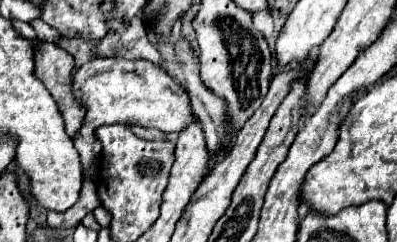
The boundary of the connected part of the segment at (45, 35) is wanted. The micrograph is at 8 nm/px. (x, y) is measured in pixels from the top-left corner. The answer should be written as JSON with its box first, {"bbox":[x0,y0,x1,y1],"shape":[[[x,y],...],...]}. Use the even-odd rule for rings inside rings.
{"bbox":[32,20,62,44],"shape":[[[34,20],[32,26],[34,26],[34,30],[36,30],[36,36],[38,36],[42,42],[54,42],[54,44],[58,44],[58,42],[62,40],[62,36],[58,36],[58,32],[56,32],[52,26],[48,26],[46,22],[42,22],[42,20]]]}

